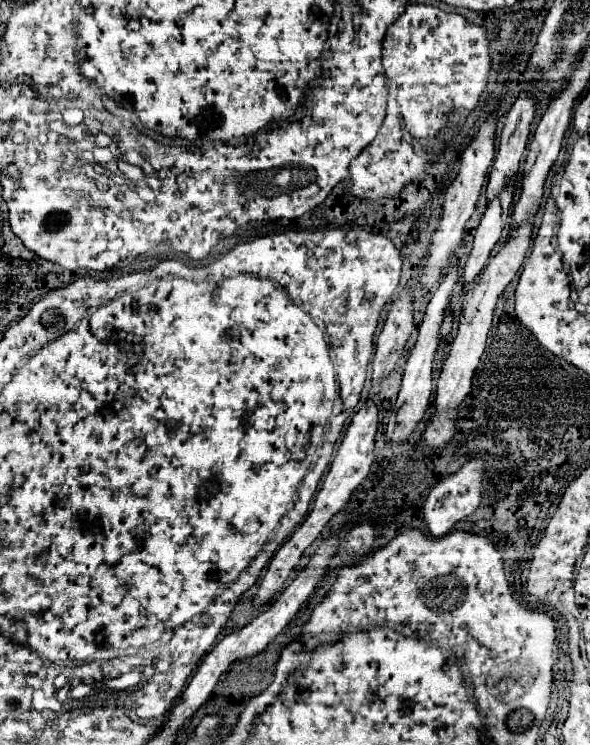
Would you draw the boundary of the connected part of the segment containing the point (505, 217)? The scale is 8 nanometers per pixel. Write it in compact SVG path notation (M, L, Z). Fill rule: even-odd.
M509 182L505 192L497 200L493 200L493 204L487 206L487 210L475 230L473 248L471 248L471 254L467 258L467 264L465 264L463 276L461 276L463 286L471 284L481 274L481 270L485 268L485 264L491 256L491 250L501 240L503 228L509 222L511 200L513 200L513 182Z

